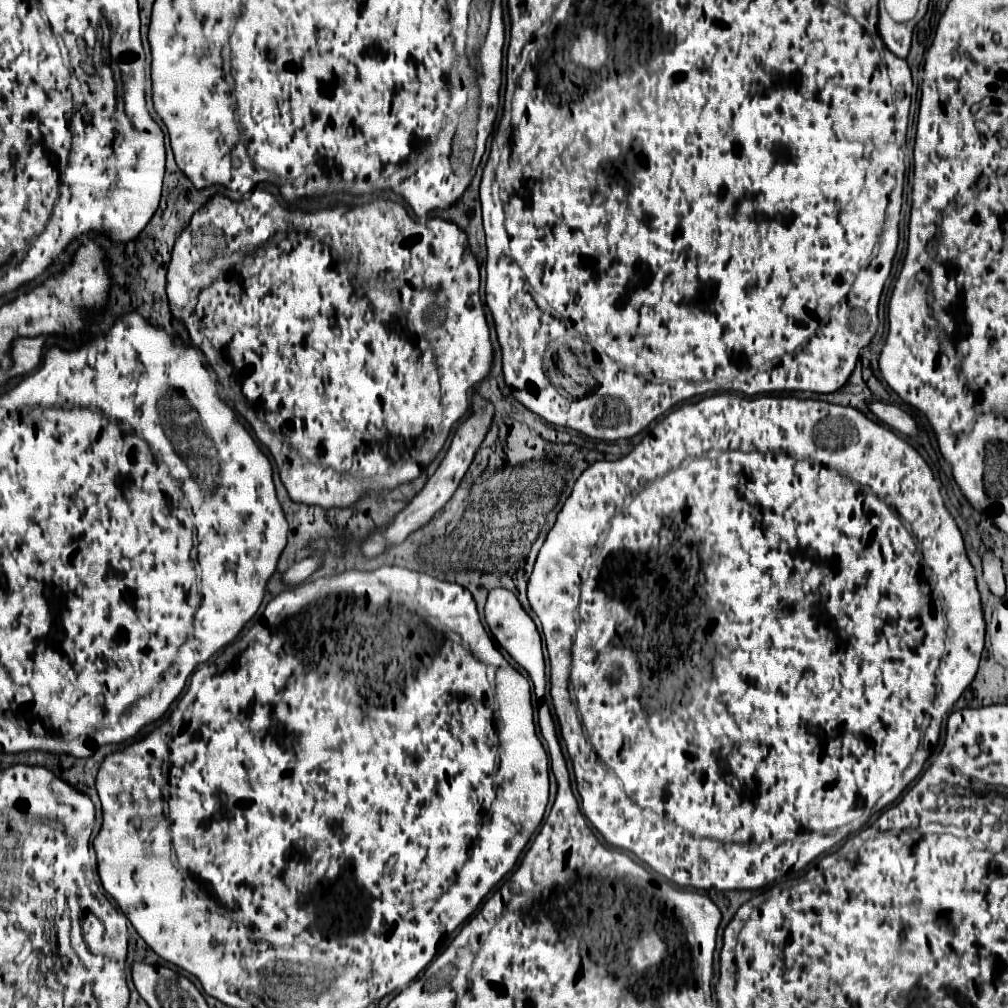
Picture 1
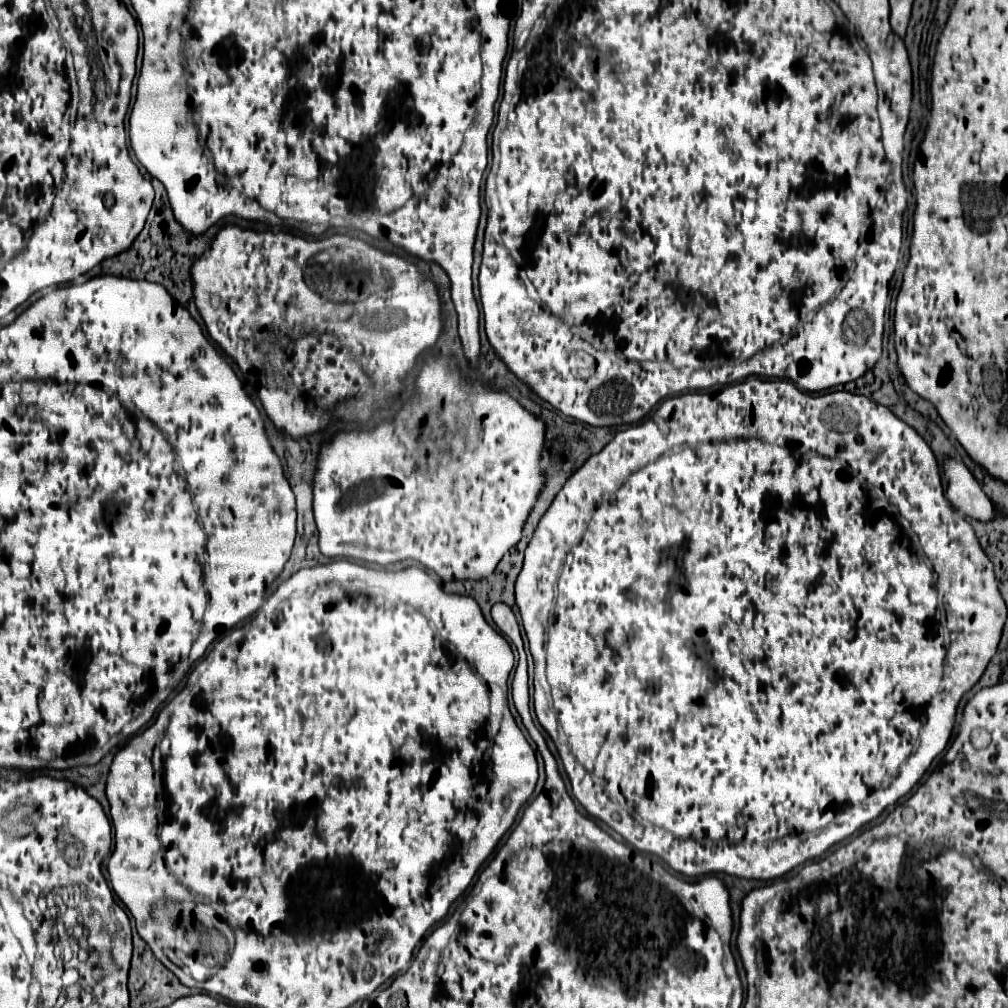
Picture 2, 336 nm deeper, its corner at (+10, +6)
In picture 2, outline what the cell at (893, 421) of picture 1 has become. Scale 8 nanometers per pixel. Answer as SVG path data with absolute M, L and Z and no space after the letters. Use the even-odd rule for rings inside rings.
M943 456L943 472L947 478L947 498L959 510L959 514L979 520L979 522L989 522L993 518L995 510L977 480L971 476L971 472L965 468L961 460Z

